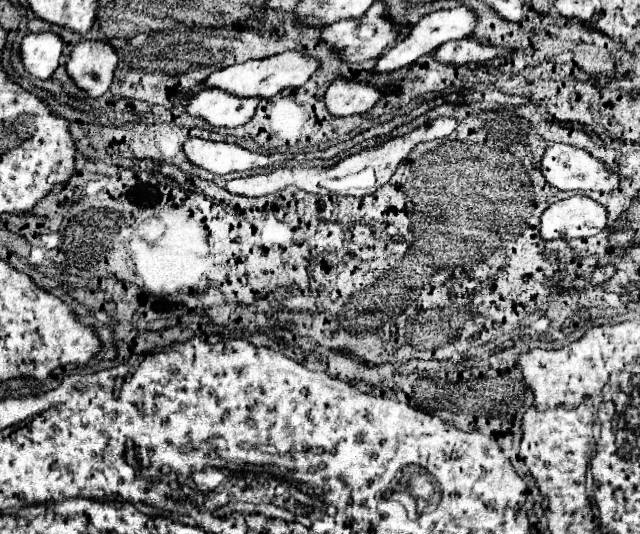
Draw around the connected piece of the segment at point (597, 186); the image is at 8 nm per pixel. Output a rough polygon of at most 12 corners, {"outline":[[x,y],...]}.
{"outline":[[548,146],[546,182],[558,190],[612,192],[618,172],[584,148]]}

